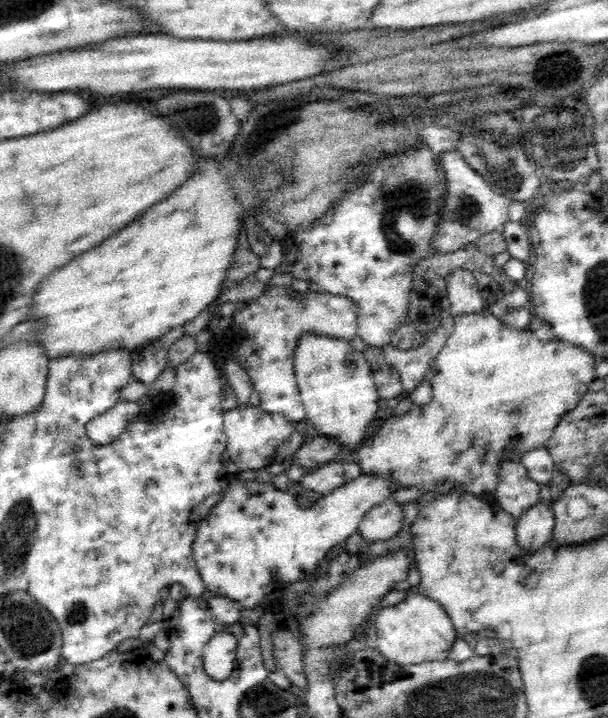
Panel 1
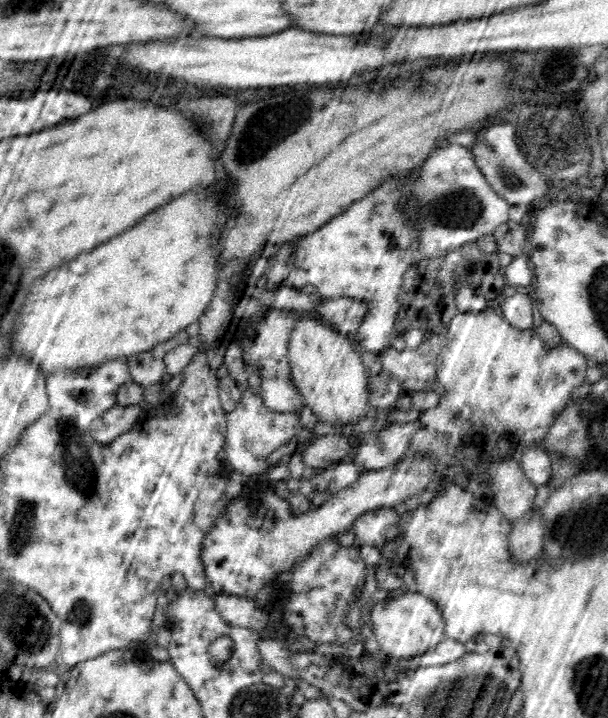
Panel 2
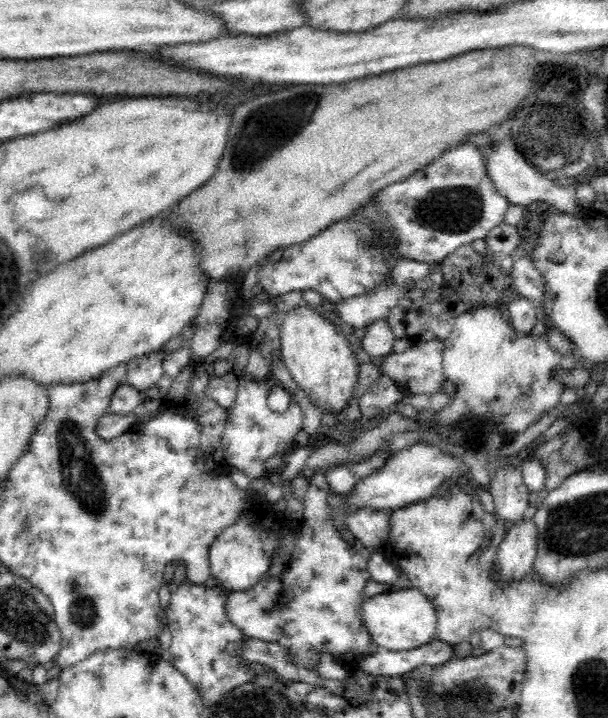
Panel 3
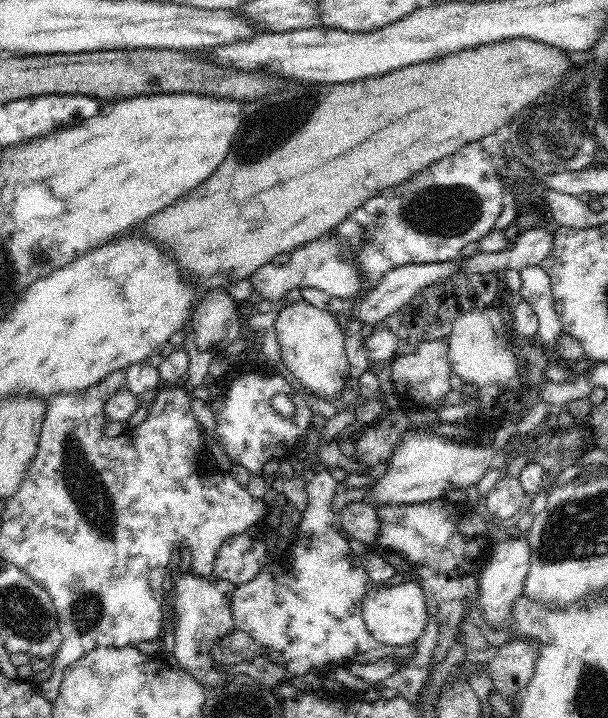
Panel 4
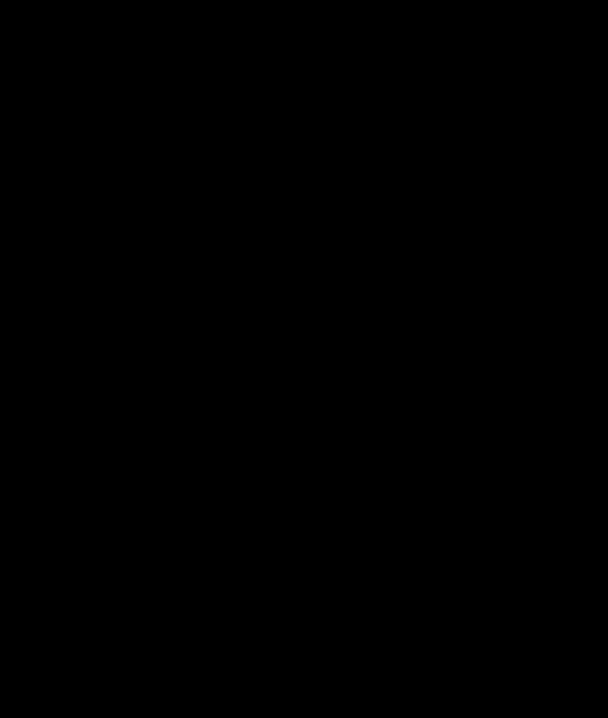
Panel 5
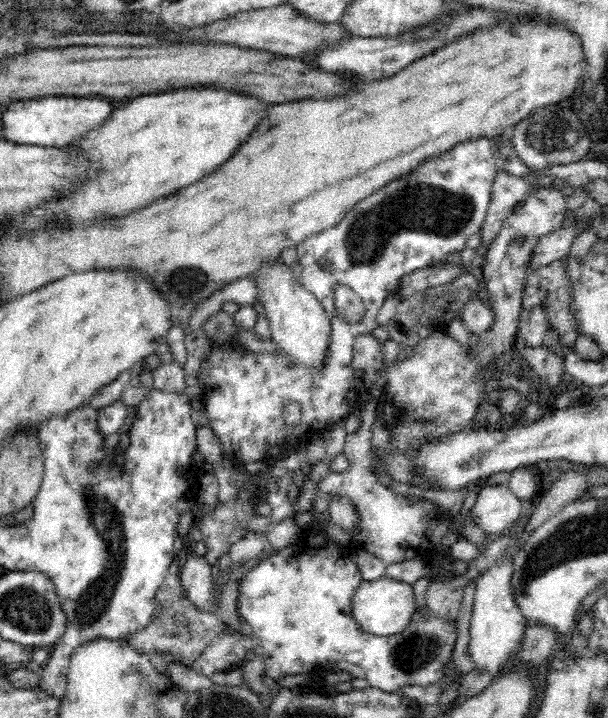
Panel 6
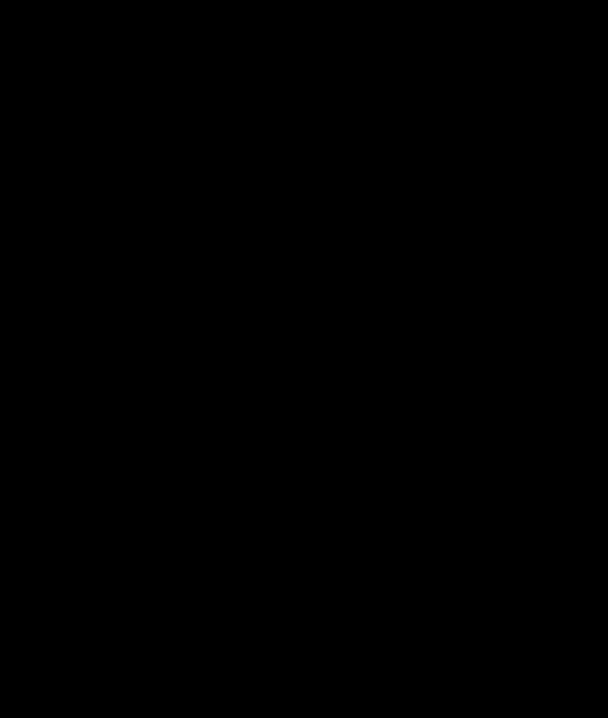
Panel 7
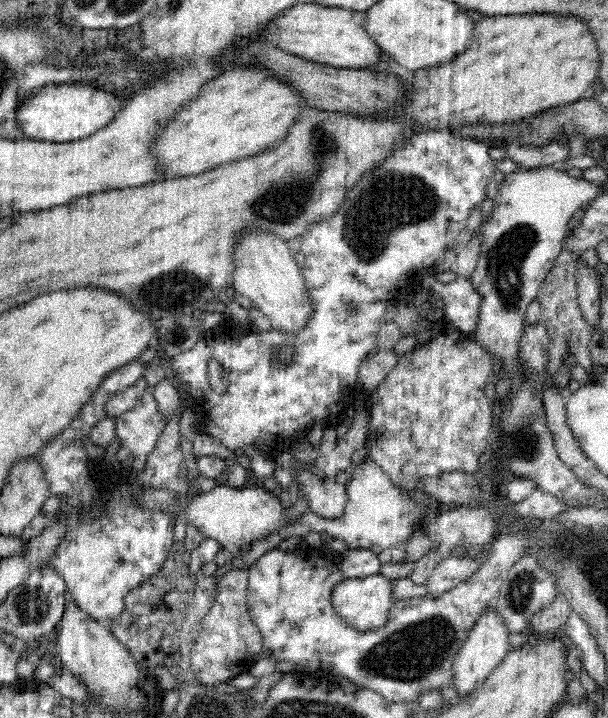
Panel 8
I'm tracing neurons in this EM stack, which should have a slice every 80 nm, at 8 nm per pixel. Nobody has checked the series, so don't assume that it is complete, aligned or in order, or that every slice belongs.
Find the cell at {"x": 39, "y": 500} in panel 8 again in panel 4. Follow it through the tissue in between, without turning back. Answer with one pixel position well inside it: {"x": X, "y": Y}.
{"x": 16, "y": 428}

